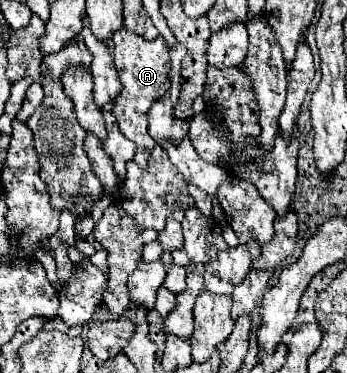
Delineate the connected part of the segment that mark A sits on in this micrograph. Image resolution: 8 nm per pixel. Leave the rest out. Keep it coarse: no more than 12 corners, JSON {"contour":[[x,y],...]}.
{"contour":[[112,36],[120,132],[144,168],[156,142],[148,110],[168,88],[164,38]]}

